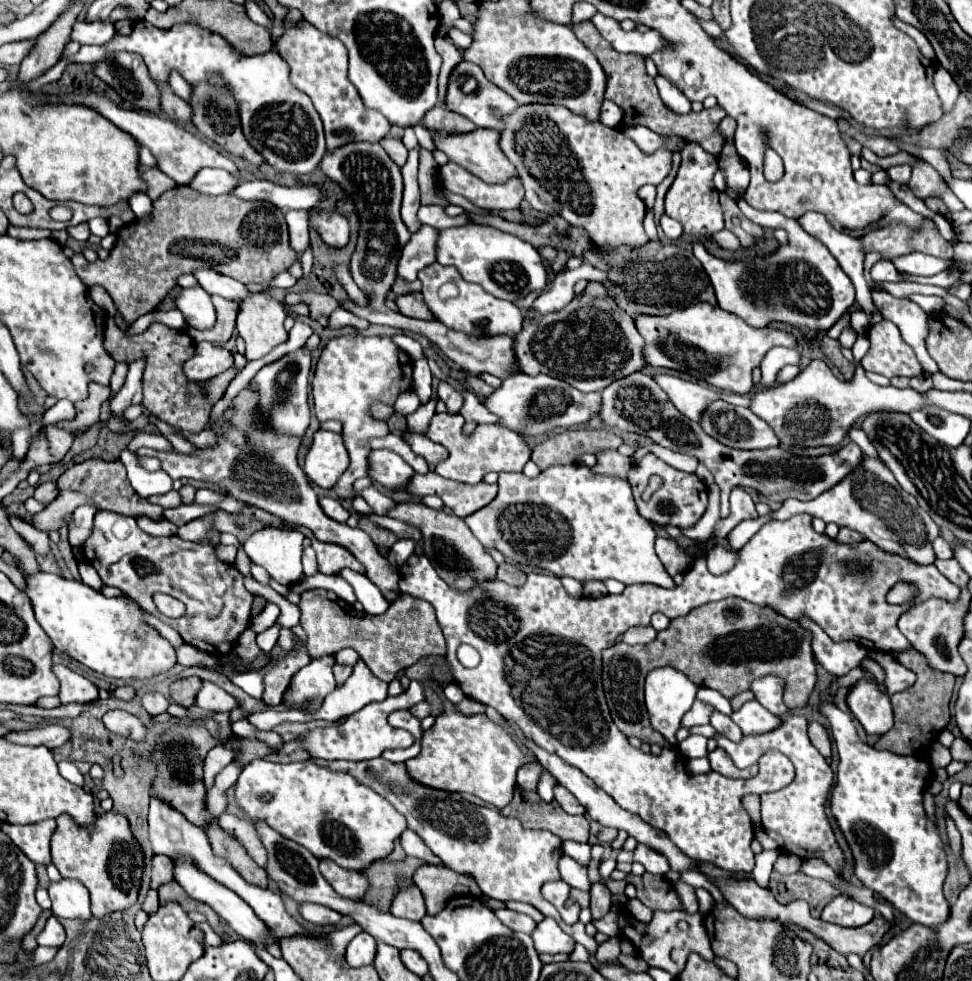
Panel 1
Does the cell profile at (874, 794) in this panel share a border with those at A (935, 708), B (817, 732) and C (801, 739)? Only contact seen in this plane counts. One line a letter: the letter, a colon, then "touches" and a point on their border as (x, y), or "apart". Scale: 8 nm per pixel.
A: touches (896, 753)
B: touches (830, 736)
C: touches (831, 789)

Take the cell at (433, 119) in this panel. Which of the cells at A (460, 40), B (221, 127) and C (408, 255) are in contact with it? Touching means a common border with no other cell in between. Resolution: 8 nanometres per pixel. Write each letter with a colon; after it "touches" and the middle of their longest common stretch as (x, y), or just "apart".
A: apart
B: apart
C: apart

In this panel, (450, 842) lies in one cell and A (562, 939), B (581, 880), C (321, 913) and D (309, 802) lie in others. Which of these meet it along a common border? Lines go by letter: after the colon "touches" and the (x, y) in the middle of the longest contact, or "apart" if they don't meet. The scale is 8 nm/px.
A: touches (554, 919)
B: touches (557, 866)
C: apart
D: touches (364, 785)

